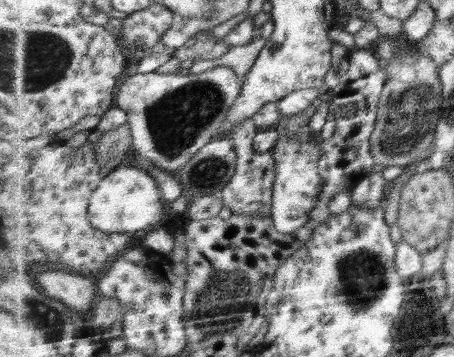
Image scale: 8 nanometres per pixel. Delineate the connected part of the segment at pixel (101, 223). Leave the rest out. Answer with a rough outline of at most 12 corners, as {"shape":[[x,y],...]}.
{"shape":[[121,165],[93,195],[90,221],[115,235],[167,219],[159,182]]}

